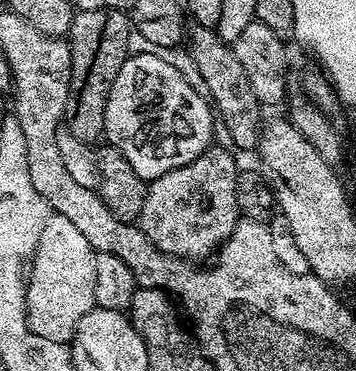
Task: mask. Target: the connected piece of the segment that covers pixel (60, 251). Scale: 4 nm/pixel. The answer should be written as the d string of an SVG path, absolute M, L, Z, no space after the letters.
M53 214L43 228L41 243L27 270L25 315L29 328L43 340L70 343L79 320L97 306L95 300L95 252L83 232L63 216Z

